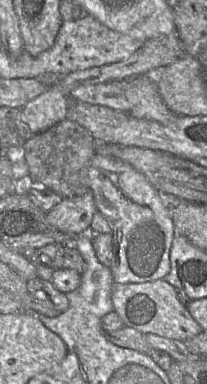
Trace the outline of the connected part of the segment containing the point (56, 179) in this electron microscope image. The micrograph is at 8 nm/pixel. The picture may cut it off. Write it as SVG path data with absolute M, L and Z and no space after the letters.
M66 118L52 128L34 134L17 152L26 161L34 185L47 187L63 198L75 198L90 190L88 170L95 148L96 140L90 132Z

